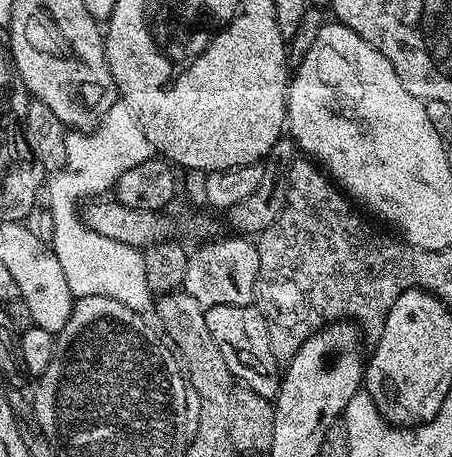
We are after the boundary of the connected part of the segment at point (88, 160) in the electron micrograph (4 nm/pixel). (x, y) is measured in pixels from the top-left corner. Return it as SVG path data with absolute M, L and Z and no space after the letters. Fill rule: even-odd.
M118 101L110 108L100 121L100 126L85 133L75 129L66 134L66 159L62 173L49 178L46 183L46 206L55 212L54 231L50 246L58 261L61 262L62 272L65 273L66 283L69 285L70 293L76 299L94 297L96 291L96 234L94 235L72 235L72 219L69 219L67 210L78 205L91 191L96 193L108 193L115 188L118 177L126 173L126 169L134 169L134 165L142 165L142 161L153 158L154 152L150 141L146 141L146 133L142 133L142 125L134 117L134 113L122 101Z

